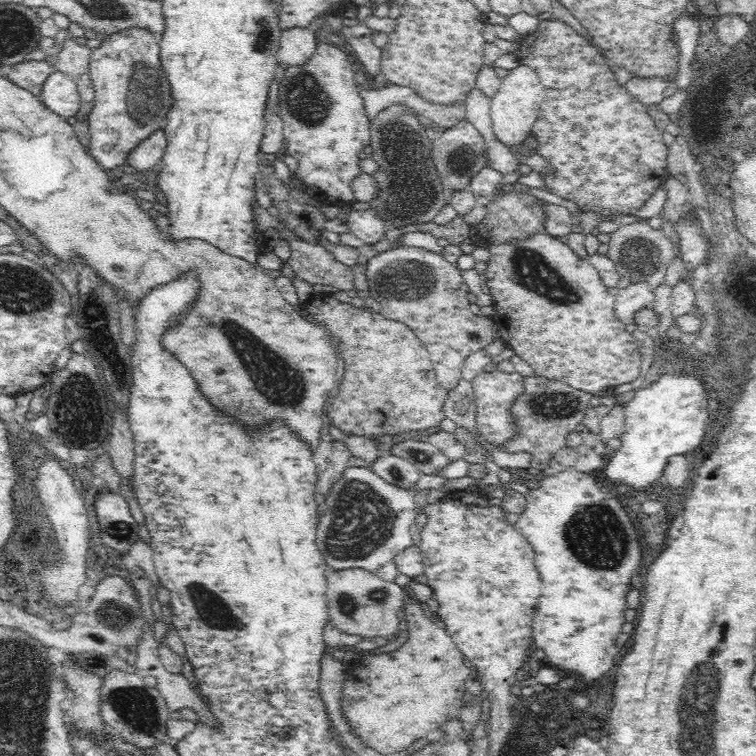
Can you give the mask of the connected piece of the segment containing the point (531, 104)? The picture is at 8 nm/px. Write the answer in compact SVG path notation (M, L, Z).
M522 64L510 70L510 74L501 78L498 92L490 98L490 118L496 138L504 144L522 142L536 123L542 100L545 100L545 90L534 70Z

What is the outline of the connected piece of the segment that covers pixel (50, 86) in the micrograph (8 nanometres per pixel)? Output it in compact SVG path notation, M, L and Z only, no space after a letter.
M55 70L44 80L39 99L58 116L77 117L81 110L80 95L73 78Z

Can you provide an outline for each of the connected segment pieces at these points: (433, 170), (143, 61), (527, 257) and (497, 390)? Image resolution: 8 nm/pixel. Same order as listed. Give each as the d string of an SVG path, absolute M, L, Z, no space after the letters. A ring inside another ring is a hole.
M396 102L382 108L371 120L371 158L379 164L380 171L376 177L379 191L370 205L375 215L388 227L399 230L408 224L430 222L448 204L441 176L431 157L431 139L414 114L417 115L414 110ZM388 176L394 184L388 182Z
M132 27L115 32L114 34L106 35L102 44L91 52L89 68L92 86L94 86L94 100L92 100L92 108L90 108L88 116L85 117L88 126L88 139L90 139L88 151L103 168L116 168L116 166L122 166L122 164L127 162L129 152L133 148L136 148L145 138L148 138L154 130L164 128L164 112L169 112L170 108L172 108L173 98L171 97L171 88L169 87L166 72L161 66L159 43L158 35L141 28Z
M544 233L513 243L490 246L489 252L484 280L489 287L488 293L494 300L493 308L496 310L494 324L498 326L499 337L534 369L537 376L564 382L574 389L592 395L637 381L641 371L640 347L634 340L632 332L618 322L614 313L616 295L608 291L608 287L602 283L598 271L588 263L588 259L578 257L566 243ZM588 320L602 326L590 328Z
M494 369L494 372L482 371L470 381L474 390L474 403L476 403L476 432L484 441L502 446L518 434L519 428L511 413L511 406L515 400L524 393L524 378L516 371L512 374Z

